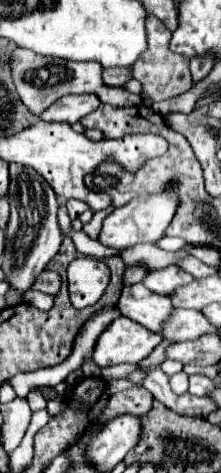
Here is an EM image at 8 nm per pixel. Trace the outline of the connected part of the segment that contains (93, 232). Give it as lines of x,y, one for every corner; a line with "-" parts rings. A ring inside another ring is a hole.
111,205
108,209
96,211
96,213
94,213
94,217
92,217
92,221
90,221
90,223
86,223
84,227
82,227
82,231
84,231
90,239
98,239
100,229
102,229
102,222
114,209
115,207

